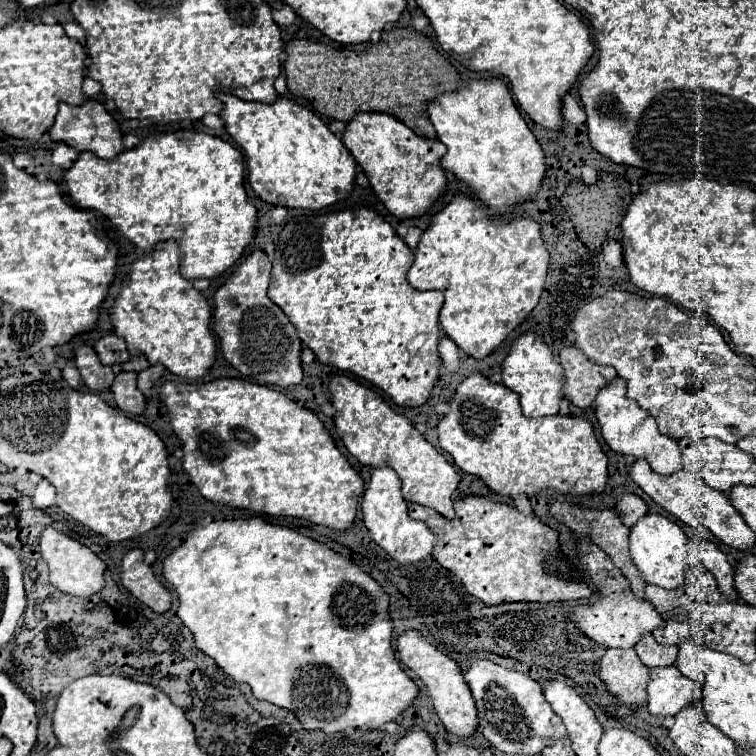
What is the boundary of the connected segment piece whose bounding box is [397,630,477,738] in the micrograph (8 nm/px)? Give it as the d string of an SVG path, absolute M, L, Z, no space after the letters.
M405 630L403 634L397 636L397 652L401 662L427 686L429 698L433 702L433 708L437 716L441 718L443 726L457 734L457 736L471 736L477 728L477 714L475 714L475 702L471 696L471 690L467 682L463 682L461 670L455 660L451 660L447 654L437 650L431 642L423 638L421 632L417 630Z

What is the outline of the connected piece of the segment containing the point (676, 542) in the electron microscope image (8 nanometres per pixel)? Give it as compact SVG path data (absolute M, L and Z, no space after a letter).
M647 512L643 518L629 528L629 552L633 564L637 566L641 578L647 584L657 584L663 588L679 588L685 582L687 568L687 536L685 532L661 514Z

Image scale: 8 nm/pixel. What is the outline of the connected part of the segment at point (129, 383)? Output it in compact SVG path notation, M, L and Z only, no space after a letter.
M119 372L111 384L111 392L115 396L115 404L123 412L141 414L145 406L145 396L135 384L137 374L135 372Z

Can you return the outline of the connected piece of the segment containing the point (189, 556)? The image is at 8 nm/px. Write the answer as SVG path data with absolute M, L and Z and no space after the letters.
M259 516L247 518L247 520L213 520L207 526L195 526L187 538L177 546L165 560L163 560L163 578L175 588L179 598L177 616L181 622L193 632L195 646L211 656L217 666L229 674L235 682L247 682L253 690L253 696L259 700L267 700L275 706L287 708L295 712L295 716L301 720L305 730L323 730L323 732L339 732L349 726L367 726L371 730L381 728L385 722L397 720L397 716L413 702L417 696L417 684L407 676L407 672L401 668L399 660L395 658L395 652L391 648L391 618L389 618L389 596L383 592L383 588L363 570L359 570L351 560L343 558L341 554L333 552L325 544L311 540L303 534L299 534L293 528L269 524Z

